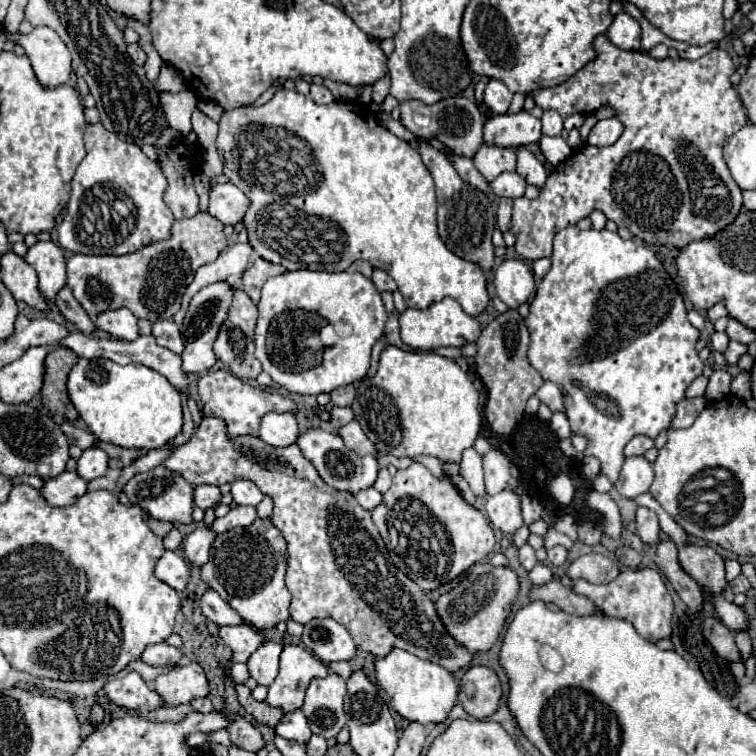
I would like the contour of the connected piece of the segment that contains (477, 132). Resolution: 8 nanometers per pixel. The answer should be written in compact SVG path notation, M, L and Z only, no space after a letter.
M453 96L439 100L437 104L425 104L421 100L405 100L401 102L401 124L417 136L423 138L439 138L445 146L449 146L459 156L473 158L477 148L483 144L483 114L477 104L465 96Z

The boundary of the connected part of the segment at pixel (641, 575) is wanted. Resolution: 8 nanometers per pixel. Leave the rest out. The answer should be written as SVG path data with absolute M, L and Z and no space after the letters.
M653 568L643 570L621 570L621 574L609 584L591 584L587 580L575 580L573 592L591 598L607 616L629 620L635 630L649 642L661 638L671 638L671 618L673 618L673 598Z

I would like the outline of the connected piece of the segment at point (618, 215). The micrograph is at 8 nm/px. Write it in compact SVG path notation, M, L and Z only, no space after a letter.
M605 34L593 40L593 48L595 58L589 64L585 64L581 72L573 74L569 80L565 80L565 84L529 92L529 96L543 110L557 110L563 119L584 110L589 110L591 114L601 106L611 106L625 130L613 146L602 149L586 145L576 153L567 146L567 142L561 136L541 136L539 148L549 160L549 164L555 168L561 162L567 162L563 164L563 168L555 168L549 174L545 188L539 192L535 200L527 200L525 196L515 198L511 232L517 238L517 254L525 260L551 256L551 244L555 234L567 226L575 226L593 210L601 210L609 220L613 220L617 226L629 228L635 234L635 238L643 242L661 242L665 246L677 248L689 244L691 240L713 236L721 228L731 224L739 214L743 202L741 188L731 178L731 172L723 160L723 144L729 134L741 130L747 124L747 114L741 104L741 98L729 82L731 74L735 72L731 56L719 48L701 56L699 60L655 60L647 52L621 50L613 46Z

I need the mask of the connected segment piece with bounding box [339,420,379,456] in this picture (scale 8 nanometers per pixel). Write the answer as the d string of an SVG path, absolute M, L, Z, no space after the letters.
M353 420L347 426L339 428L339 436L345 440L345 446L349 450L353 450L357 456L367 456L367 454L377 456L379 454L377 448L375 448L375 444L365 436L365 432L361 430L361 426L359 426L357 420Z

